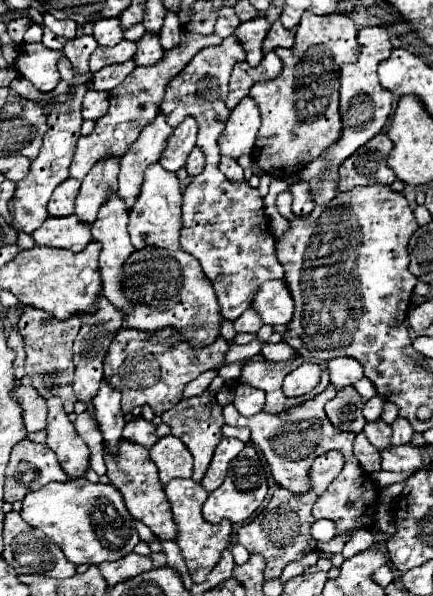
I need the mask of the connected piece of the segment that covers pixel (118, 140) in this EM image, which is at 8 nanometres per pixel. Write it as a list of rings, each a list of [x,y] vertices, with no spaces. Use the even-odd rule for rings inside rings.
[[[183,32],[181,44],[177,48],[165,52],[165,58],[161,62],[157,62],[157,66],[135,68],[129,74],[129,78],[125,78],[125,82],[121,86],[117,86],[117,90],[113,90],[113,94],[109,94],[109,102],[111,102],[109,112],[95,122],[93,134],[79,138],[77,154],[73,156],[73,166],[71,166],[71,178],[83,180],[97,162],[101,162],[105,158],[125,156],[129,146],[139,138],[141,130],[149,122],[153,122],[155,116],[159,114],[159,106],[163,102],[167,84],[193,60],[193,56],[199,50],[203,50],[207,46],[219,46],[221,42],[223,42],[223,38],[217,34],[201,36],[201,34],[193,34],[193,32]]]

